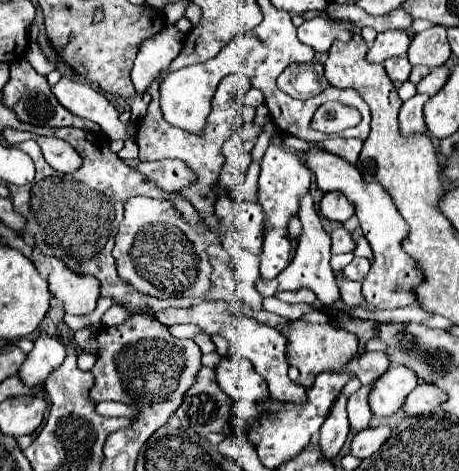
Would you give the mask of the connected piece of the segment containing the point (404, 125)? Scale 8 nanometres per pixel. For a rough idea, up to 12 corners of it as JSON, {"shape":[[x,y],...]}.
{"shape":[[416,94],[400,108],[400,130],[426,134],[424,104],[428,96]]}

